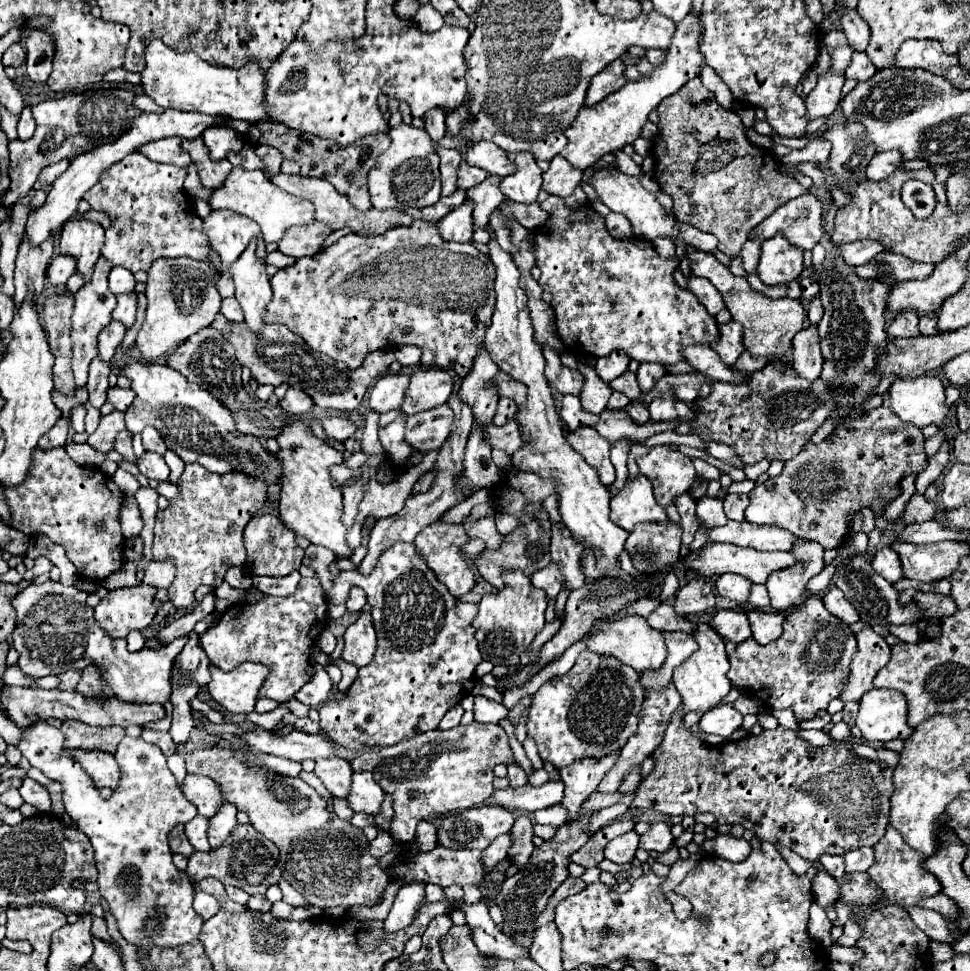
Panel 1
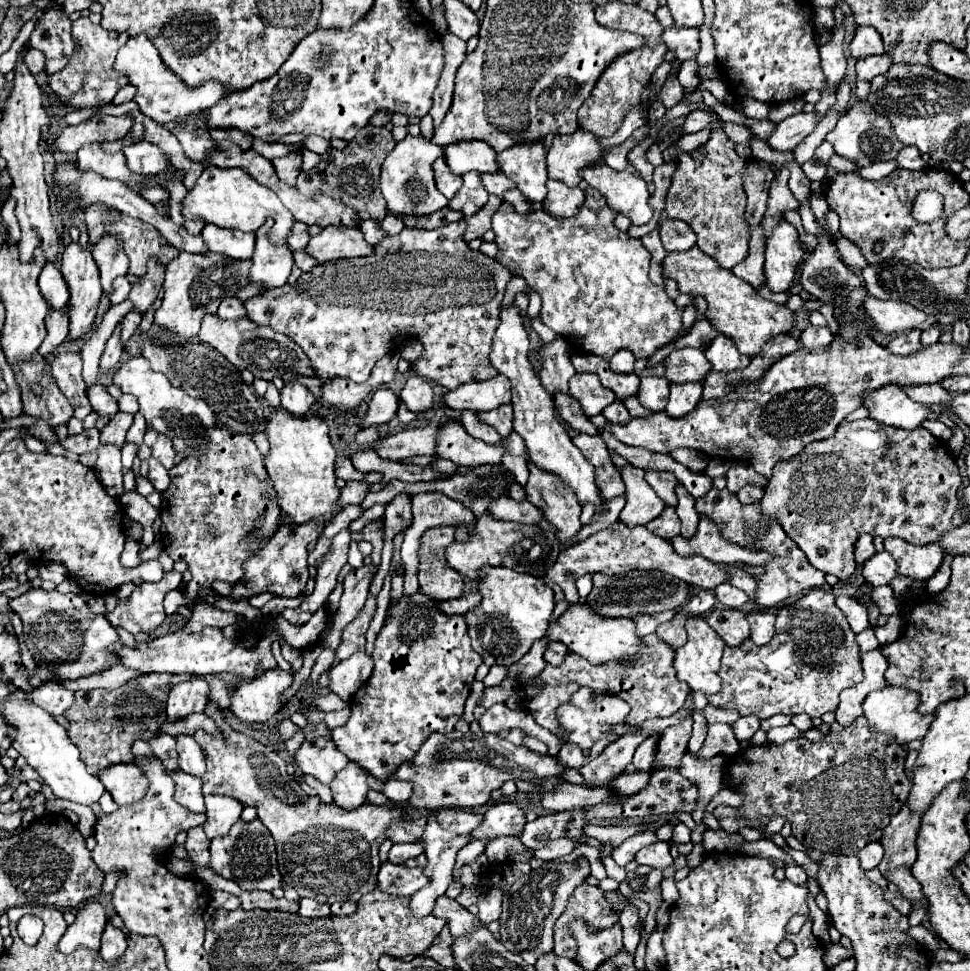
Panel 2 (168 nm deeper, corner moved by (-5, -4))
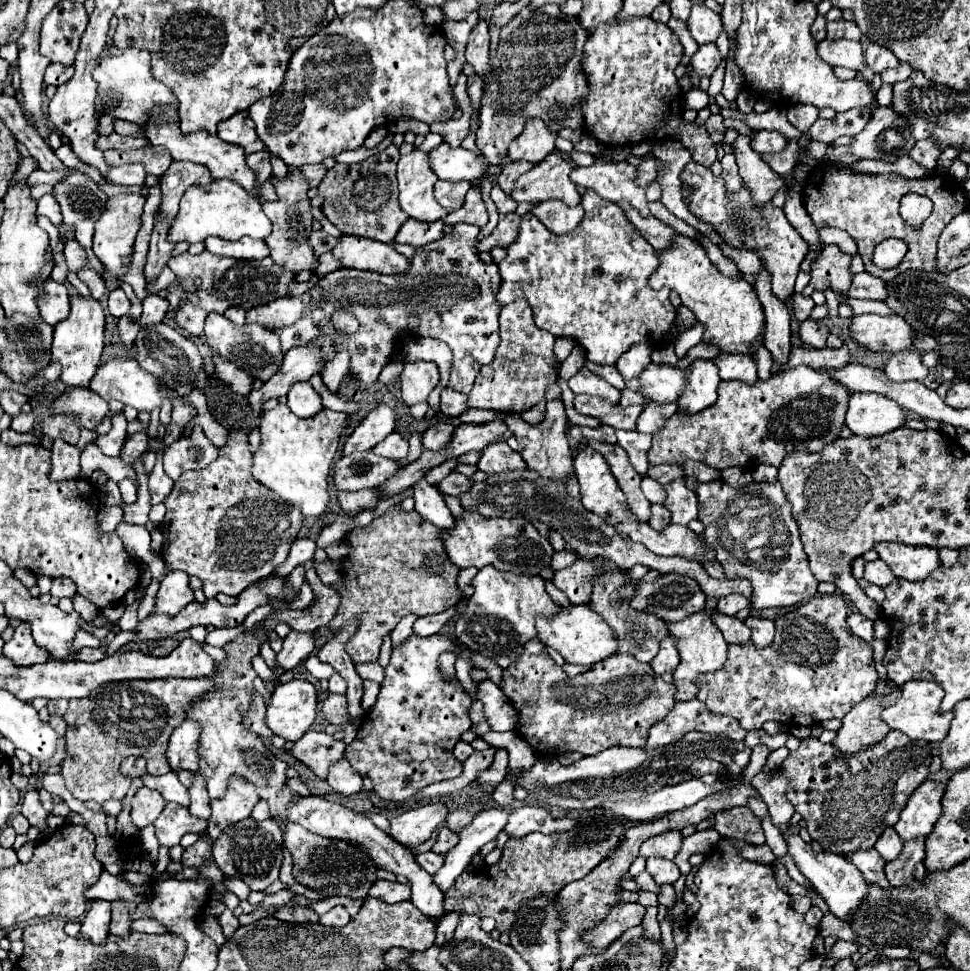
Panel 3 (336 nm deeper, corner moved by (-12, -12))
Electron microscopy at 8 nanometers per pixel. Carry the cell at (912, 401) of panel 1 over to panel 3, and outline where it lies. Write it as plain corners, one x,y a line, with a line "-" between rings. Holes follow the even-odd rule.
852,393
846,409
846,427
860,437
876,437
902,427
904,411
878,393

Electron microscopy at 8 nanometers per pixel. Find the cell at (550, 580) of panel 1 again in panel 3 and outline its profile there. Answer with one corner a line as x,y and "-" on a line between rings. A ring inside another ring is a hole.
578,559
566,569
560,569
554,573
554,585
566,593
566,597
574,603
588,603
592,593
592,577
598,577
602,571
594,561

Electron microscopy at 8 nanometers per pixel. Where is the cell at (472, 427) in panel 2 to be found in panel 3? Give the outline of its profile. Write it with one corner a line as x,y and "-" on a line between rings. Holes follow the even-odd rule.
492,443
484,449
484,453
478,461
478,469
488,475
496,475
502,471
526,469
526,465
524,465
524,459
520,457
520,453
514,453
506,443

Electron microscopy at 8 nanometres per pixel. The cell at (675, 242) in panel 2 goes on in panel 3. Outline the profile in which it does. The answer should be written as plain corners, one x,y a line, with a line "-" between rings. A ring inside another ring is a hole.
618,201
618,205
622,207
624,215
628,221
632,221
632,227
638,229
638,233
656,249
656,251
664,251
672,245
672,235
676,233
672,227
664,225
662,221
658,221
656,217
640,217
640,213
636,213
636,209
632,209
628,205
628,201

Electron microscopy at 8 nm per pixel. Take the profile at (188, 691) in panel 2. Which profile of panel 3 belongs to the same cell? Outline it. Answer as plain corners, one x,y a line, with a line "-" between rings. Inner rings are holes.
184,721
178,729
174,729
170,737
170,745
166,749
166,759
172,771
196,771
198,769
198,735
200,725
196,721

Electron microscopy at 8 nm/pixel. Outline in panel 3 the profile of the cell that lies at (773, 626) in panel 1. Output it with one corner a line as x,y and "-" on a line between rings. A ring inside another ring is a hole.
748,617
744,623
750,627
750,631
752,631
752,643
758,649
766,647
774,639
774,621
760,619
760,617

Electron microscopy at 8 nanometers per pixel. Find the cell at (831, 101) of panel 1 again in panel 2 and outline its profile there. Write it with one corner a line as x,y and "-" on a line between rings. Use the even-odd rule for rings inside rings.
815,111
811,113
797,113
793,117
787,117
785,121
775,125
773,135
769,137
767,145
775,151
787,151
795,149
801,139
805,139
819,123
819,115

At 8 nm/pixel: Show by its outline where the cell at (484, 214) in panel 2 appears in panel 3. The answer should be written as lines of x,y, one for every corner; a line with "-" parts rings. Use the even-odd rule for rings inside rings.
508,213
508,215
500,215
500,221
496,225
496,229
492,231
490,237
484,237
478,243
478,251
490,251
492,247
508,247
514,243
514,239
518,237
520,231
520,217
516,213

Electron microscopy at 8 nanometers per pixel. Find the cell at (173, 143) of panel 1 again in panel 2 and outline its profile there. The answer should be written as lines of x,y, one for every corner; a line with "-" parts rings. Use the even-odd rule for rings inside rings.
141,141
135,145
129,145
125,149
125,157
127,157
127,165
131,171
135,173
145,173
145,175
157,175
165,169
171,167
169,157
159,149
159,145

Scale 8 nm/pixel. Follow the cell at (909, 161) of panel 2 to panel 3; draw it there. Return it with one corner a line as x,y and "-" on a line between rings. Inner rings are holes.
916,141
912,151
908,153
916,163
924,165
928,171
934,171
938,165
938,159
942,155
942,149
936,149
936,141

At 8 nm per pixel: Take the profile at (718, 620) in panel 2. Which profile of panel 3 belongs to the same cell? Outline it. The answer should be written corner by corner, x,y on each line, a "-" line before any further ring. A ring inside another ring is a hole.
720,611
712,613
712,621
722,631
724,639
728,643
746,643
746,641
750,641
750,629
744,625
744,621
736,619
736,617
728,617

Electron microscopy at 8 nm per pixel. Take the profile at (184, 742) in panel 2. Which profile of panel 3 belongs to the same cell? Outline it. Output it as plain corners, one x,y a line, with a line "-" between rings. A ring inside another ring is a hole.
194,773
194,785
190,787
190,807
188,807
188,811
196,819
208,821
208,817
210,817
210,797
206,793
204,779
200,777
200,773

